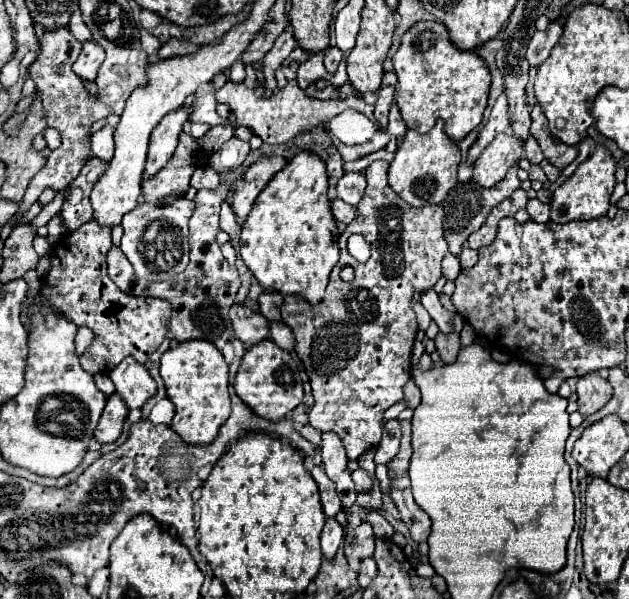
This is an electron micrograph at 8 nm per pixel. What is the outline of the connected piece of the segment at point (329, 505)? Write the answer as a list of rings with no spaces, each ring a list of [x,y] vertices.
[[[314,466],[310,474],[312,474],[312,478],[316,480],[316,484],[318,484],[318,488],[320,488],[324,514],[326,514],[328,518],[334,518],[334,516],[342,510],[342,502],[340,502],[340,496],[336,494],[336,490],[334,490],[334,482],[324,474],[322,466]]]

